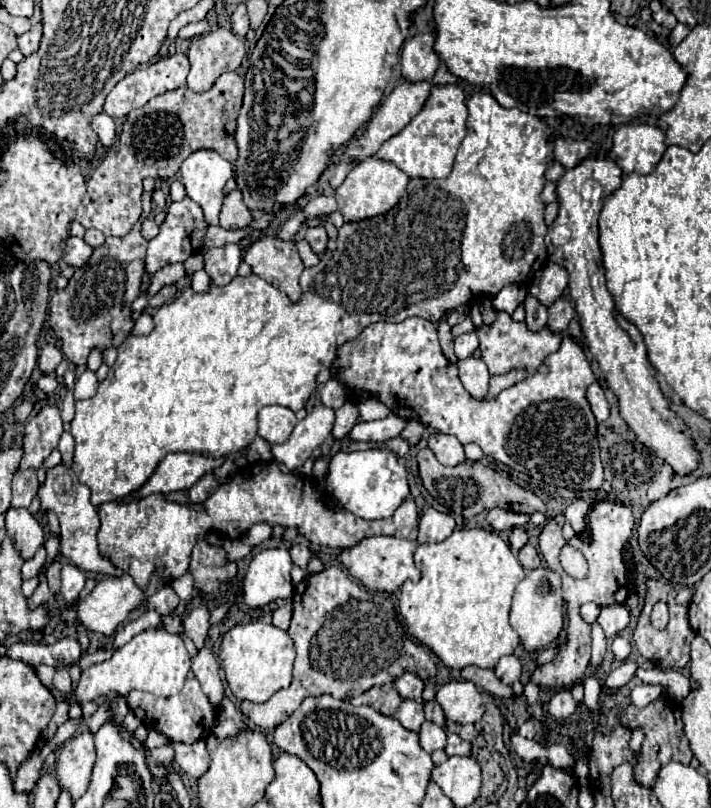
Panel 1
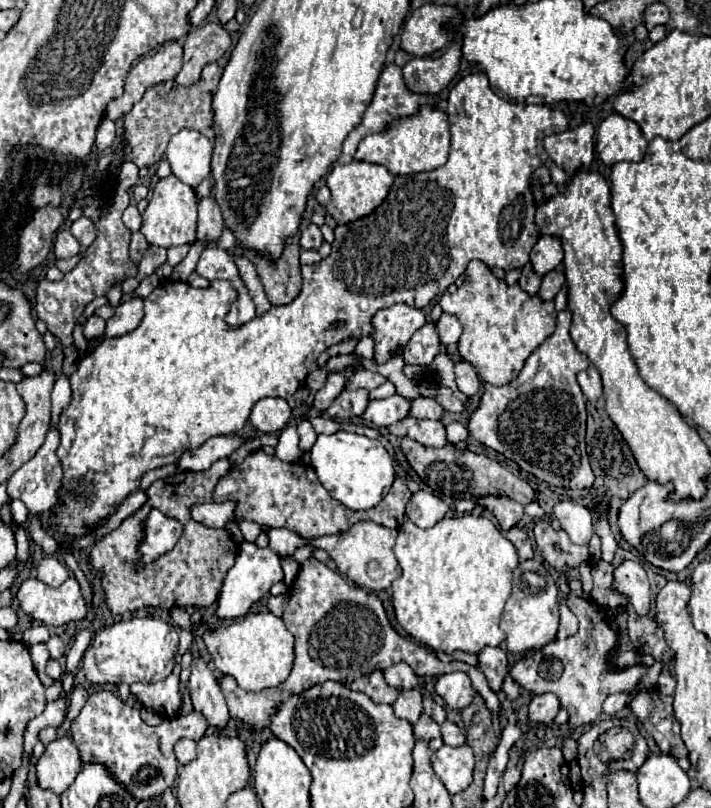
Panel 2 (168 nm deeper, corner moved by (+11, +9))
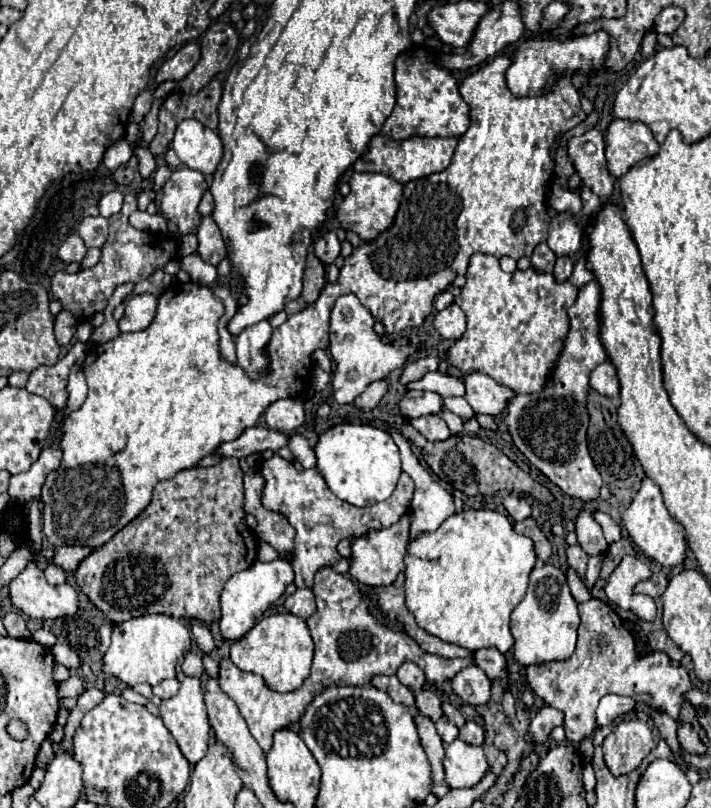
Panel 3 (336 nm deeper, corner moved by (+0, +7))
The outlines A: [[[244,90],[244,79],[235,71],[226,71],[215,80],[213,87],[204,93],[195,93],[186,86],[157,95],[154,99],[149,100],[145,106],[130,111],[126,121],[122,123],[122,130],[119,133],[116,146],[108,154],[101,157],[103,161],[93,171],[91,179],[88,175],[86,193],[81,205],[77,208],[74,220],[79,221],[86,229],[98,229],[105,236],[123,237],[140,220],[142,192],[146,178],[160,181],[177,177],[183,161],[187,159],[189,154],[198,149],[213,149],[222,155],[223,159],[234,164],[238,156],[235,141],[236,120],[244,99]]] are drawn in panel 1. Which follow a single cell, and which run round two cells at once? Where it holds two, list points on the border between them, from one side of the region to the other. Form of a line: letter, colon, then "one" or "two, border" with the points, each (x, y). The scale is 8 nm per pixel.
A: one

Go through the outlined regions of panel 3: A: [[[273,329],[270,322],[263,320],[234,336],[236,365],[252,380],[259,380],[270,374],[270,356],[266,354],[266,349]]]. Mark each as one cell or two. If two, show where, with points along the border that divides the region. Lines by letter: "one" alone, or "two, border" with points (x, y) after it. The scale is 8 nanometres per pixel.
A: one

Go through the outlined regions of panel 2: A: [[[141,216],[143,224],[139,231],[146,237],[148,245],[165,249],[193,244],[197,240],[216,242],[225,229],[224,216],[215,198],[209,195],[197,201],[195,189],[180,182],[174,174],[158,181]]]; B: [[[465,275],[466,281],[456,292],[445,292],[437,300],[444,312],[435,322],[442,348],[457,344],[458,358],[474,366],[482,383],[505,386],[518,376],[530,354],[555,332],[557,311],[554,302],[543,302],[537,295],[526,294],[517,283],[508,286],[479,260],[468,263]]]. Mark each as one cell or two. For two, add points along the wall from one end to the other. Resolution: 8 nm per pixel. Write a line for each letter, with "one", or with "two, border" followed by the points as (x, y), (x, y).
A: two, border (199, 201), (196, 208), (195, 236), (197, 239)
B: two, border (444, 313), (451, 313), (459, 321), (462, 332), (457, 344)

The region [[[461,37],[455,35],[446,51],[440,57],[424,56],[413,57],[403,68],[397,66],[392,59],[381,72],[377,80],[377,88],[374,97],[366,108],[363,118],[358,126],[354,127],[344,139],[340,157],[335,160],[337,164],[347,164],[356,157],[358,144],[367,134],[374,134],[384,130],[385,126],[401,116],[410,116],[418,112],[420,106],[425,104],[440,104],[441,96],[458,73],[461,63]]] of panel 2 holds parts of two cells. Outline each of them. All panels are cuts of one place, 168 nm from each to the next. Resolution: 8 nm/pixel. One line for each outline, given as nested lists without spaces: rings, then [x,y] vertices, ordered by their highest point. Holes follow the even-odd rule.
[[[455,35],[442,56],[413,57],[401,68],[407,90],[418,95],[442,96],[459,71],[461,54],[461,37]]]
[[[392,59],[388,60],[387,65],[381,72],[381,76],[379,76],[379,80],[377,80],[377,88],[372,101],[370,101],[370,104],[366,108],[360,124],[354,127],[344,139],[340,157],[335,160],[335,163],[347,164],[348,162],[352,162],[352,159],[355,159],[356,157],[358,144],[367,136],[367,134],[374,134],[384,130],[385,126],[396,118],[416,114],[420,106],[425,104],[435,105],[440,104],[440,102],[441,96],[418,95],[409,92],[404,84],[402,69],[400,66],[397,66]]]

